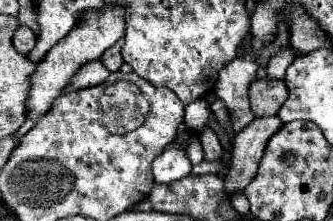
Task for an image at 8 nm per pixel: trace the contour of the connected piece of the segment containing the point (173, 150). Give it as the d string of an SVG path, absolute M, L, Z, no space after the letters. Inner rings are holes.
M180 124L176 140L170 146L166 146L160 156L154 158L152 172L156 182L170 184L192 172L192 162L190 158L186 158L186 142L190 140L190 136L192 130L186 124Z

